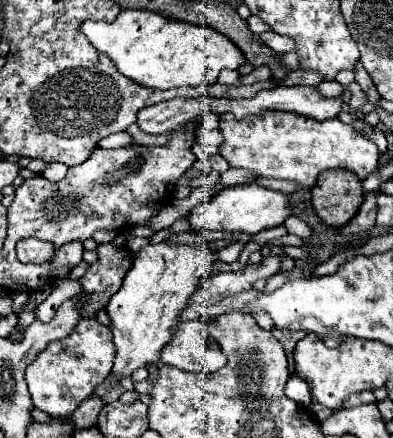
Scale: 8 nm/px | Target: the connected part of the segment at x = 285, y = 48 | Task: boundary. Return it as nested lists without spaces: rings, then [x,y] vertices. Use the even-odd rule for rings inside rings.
[[[266,31],[260,35],[260,39],[276,53],[292,53],[296,51],[296,45],[294,45],[294,39],[286,37],[286,35],[278,35],[274,31]]]

